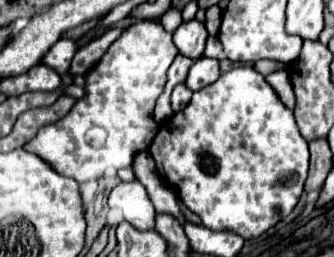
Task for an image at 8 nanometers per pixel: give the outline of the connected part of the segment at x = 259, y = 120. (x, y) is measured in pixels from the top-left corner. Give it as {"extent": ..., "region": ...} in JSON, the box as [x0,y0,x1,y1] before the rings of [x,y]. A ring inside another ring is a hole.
{"extent":[150,65,310,239],"region":[[[250,65],[236,67],[236,69],[232,69],[232,71],[224,73],[224,75],[220,75],[220,79],[218,79],[216,83],[212,83],[212,85],[208,85],[208,87],[196,91],[196,93],[192,95],[190,103],[186,105],[186,109],[182,109],[182,111],[178,111],[176,115],[172,115],[170,123],[166,121],[166,123],[160,125],[160,129],[158,129],[156,137],[154,137],[154,141],[150,143],[150,155],[152,155],[152,159],[156,161],[156,173],[160,175],[160,179],[162,179],[164,183],[168,183],[170,187],[178,189],[182,203],[184,203],[192,213],[196,213],[196,215],[202,219],[204,227],[208,227],[208,229],[212,229],[212,231],[232,231],[232,233],[240,235],[242,239],[256,239],[256,237],[260,237],[262,233],[266,233],[270,227],[274,227],[282,217],[290,215],[290,211],[296,207],[296,203],[298,203],[298,199],[300,199],[300,195],[302,195],[302,191],[304,191],[304,181],[306,181],[306,175],[308,175],[308,157],[310,157],[308,145],[306,145],[306,141],[302,139],[302,135],[298,133],[298,127],[296,127],[296,121],[294,121],[292,111],[286,109],[286,107],[280,103],[278,95],[272,91],[272,87],[270,87],[270,85],[264,81],[264,77],[262,77],[260,73],[256,73]]]}

